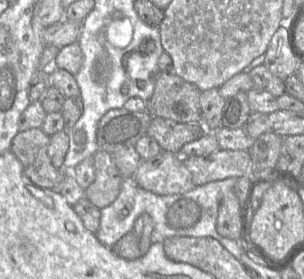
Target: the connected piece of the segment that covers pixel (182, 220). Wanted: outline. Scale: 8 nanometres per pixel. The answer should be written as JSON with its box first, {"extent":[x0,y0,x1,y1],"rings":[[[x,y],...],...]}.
{"extent":[95,178,243,259],"rings":[[[226,178],[223,180],[209,182],[204,185],[195,186],[190,191],[175,195],[157,195],[140,187],[133,179],[124,180],[120,193],[115,201],[109,206],[100,210],[100,226],[95,233],[97,239],[106,247],[112,248],[115,243],[125,234],[133,231],[136,219],[143,213],[149,214],[153,220],[153,243],[163,242],[165,239],[174,236],[190,237],[212,237],[219,241],[235,258],[239,259],[243,255],[241,246],[237,240],[231,240],[221,236],[216,229],[219,205],[221,200],[233,188],[239,178]]]}

